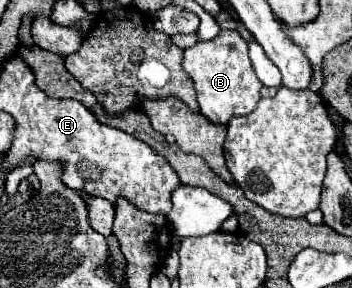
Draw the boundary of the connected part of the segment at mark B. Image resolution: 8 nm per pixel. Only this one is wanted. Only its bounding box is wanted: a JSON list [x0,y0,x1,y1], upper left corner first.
[185,30,261,125]

